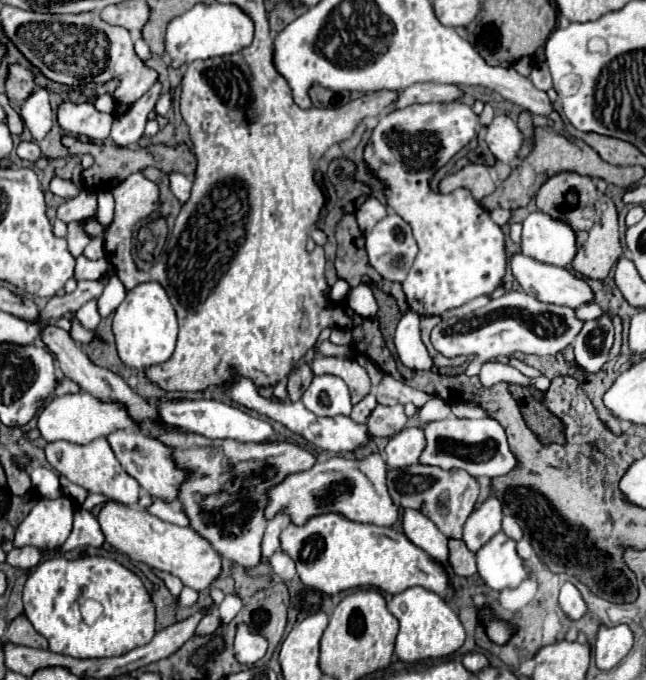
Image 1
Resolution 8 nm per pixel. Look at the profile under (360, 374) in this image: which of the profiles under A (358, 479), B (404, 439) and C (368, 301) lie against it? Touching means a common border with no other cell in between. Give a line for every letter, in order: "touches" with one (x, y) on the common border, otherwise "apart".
A: apart
B: apart
C: apart

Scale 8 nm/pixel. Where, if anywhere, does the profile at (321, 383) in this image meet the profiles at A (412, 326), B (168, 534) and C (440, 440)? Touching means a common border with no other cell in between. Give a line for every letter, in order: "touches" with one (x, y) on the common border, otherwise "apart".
A: apart
B: apart
C: apart

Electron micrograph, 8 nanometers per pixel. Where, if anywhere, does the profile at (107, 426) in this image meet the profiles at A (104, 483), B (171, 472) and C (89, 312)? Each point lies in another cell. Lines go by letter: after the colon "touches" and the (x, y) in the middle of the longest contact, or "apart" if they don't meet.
A: touches (76, 443)
B: touches (123, 429)
C: apart

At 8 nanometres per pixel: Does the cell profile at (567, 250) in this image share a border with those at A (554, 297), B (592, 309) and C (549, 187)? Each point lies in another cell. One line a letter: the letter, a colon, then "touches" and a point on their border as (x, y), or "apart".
A: touches (544, 261)
B: apart
C: touches (569, 227)

